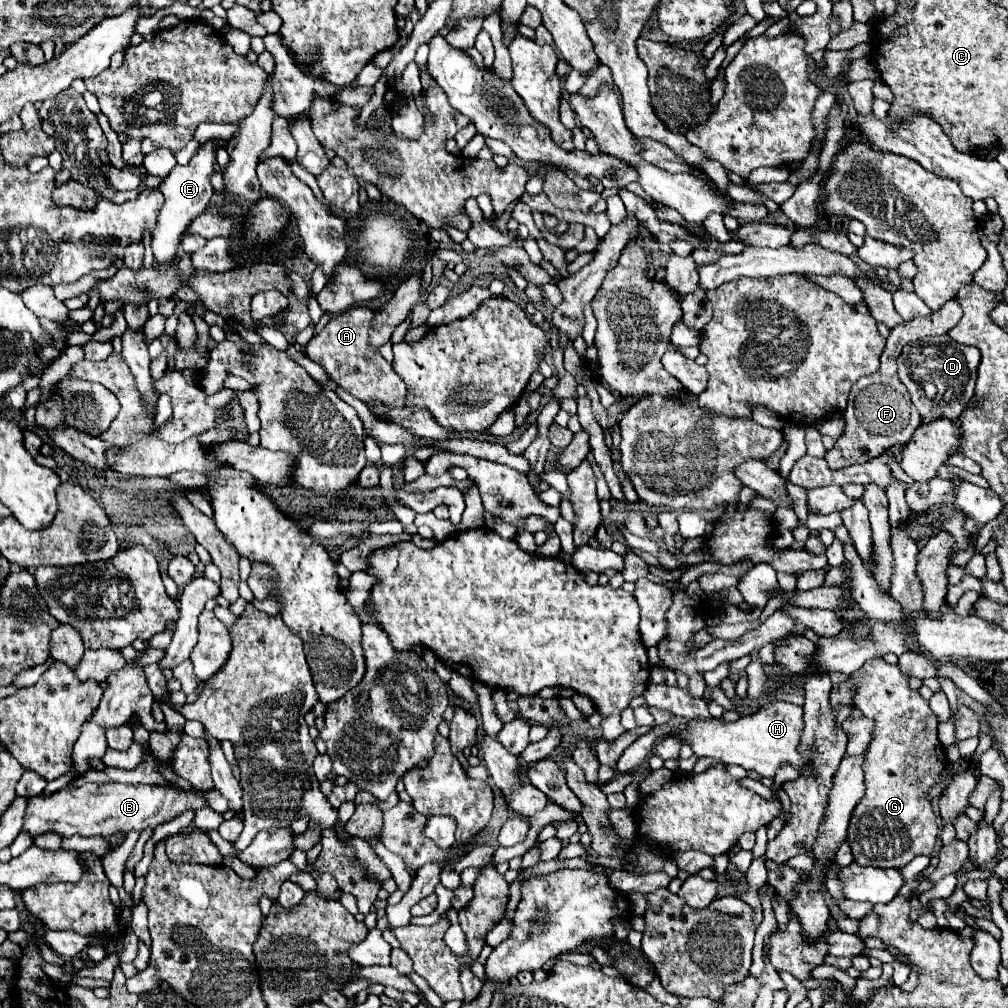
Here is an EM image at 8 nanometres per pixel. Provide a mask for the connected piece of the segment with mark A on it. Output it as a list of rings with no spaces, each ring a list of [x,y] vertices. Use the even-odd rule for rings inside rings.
[[[352,307],[344,313],[332,315],[322,333],[306,345],[306,355],[326,371],[330,381],[338,383],[344,391],[370,407],[374,401],[382,401],[386,407],[404,407],[404,381],[394,373],[390,363],[384,363],[380,353],[372,353],[372,349],[368,349],[368,325],[372,323],[372,313],[372,309]]]

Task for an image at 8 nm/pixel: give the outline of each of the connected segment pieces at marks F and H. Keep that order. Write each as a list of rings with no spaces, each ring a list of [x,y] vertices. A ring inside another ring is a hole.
[[[948,301],[948,305],[934,311],[930,317],[916,317],[908,325],[898,325],[896,329],[890,331],[886,349],[880,359],[882,361],[880,369],[876,373],[860,378],[850,391],[848,407],[846,407],[848,425],[844,433],[844,437],[848,437],[848,447],[836,445],[832,451],[826,453],[824,459],[832,469],[844,469],[850,465],[866,463],[874,457],[880,457],[884,449],[890,449],[892,445],[904,445],[908,437],[912,437],[914,429],[922,423],[922,417],[914,407],[914,403],[910,401],[906,387],[898,379],[896,359],[900,357],[903,347],[916,339],[924,339],[926,335],[946,335],[950,329],[958,325],[960,317],[962,317],[962,307],[956,301]]]
[[[766,703],[756,713],[740,715],[732,723],[724,723],[716,717],[692,719],[688,721],[686,731],[670,731],[668,735],[678,737],[682,743],[690,745],[690,749],[698,757],[712,757],[728,765],[742,765],[744,769],[752,769],[762,777],[774,777],[776,769],[784,761],[790,761],[802,773],[808,773],[812,769],[812,761],[804,761],[800,753],[796,753],[796,745],[800,743],[804,729],[802,723],[802,707],[792,703]]]

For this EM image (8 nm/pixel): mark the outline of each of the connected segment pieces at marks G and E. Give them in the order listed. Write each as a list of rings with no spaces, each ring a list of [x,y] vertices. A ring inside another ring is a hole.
[[[874,657],[862,665],[854,675],[854,705],[864,717],[874,719],[872,741],[864,753],[864,777],[866,795],[860,805],[856,805],[852,815],[852,825],[848,827],[848,843],[858,865],[872,865],[880,869],[902,869],[918,855],[930,855],[940,837],[940,825],[932,811],[932,803],[926,799],[928,789],[938,781],[938,773],[946,765],[944,747],[938,741],[938,721],[932,713],[928,701],[920,691],[910,689],[908,675],[900,671],[898,665],[886,663],[882,657]]]
[[[206,143],[206,147],[200,149],[198,155],[194,155],[186,167],[176,165],[170,171],[170,175],[164,179],[164,183],[158,187],[158,191],[164,195],[164,203],[158,211],[156,227],[152,229],[152,251],[154,251],[154,261],[158,265],[172,265],[172,261],[178,255],[182,233],[188,229],[192,219],[198,217],[208,207],[214,195],[214,189],[210,185],[210,175],[214,173],[214,153],[216,147],[212,143]]]

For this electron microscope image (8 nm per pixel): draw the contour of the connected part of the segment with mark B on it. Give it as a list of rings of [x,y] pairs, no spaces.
[[[86,783],[82,787],[62,787],[52,795],[36,795],[28,799],[22,831],[36,839],[42,833],[58,833],[60,837],[82,835],[82,837],[110,837],[120,831],[144,831],[156,829],[162,823],[172,821],[186,809],[198,811],[206,807],[204,791],[182,791],[176,785],[154,787],[154,785],[126,785],[126,783]]]

